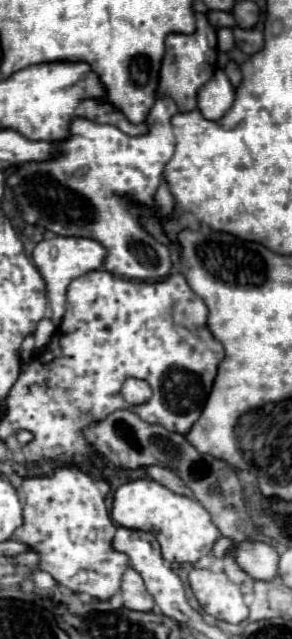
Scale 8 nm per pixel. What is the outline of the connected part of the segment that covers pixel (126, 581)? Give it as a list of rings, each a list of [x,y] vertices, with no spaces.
[[[132,567],[122,577],[122,597],[124,597],[126,609],[132,609],[132,611],[154,609],[154,597],[146,591],[142,577]]]

